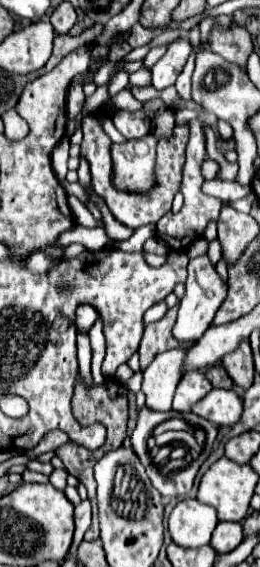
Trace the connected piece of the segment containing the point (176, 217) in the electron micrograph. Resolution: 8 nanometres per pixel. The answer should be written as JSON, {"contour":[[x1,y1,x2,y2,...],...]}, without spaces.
{"contour":[[190,120,188,126,190,126,190,138,188,138,188,144,186,144,186,162,182,166,182,182,180,182,180,192,184,194,184,204,182,204,178,214,174,214,174,212,164,214,158,222,158,226,156,226,156,236,160,240,164,240,170,250,176,250,176,252,186,250,196,238,202,238,206,226,210,222,218,220,218,214,220,214,220,208,222,208,222,202,218,198,210,198,200,190,202,182,204,182,202,174,200,174,200,166,206,160,204,132,202,132,202,126,200,126,198,120]]}

